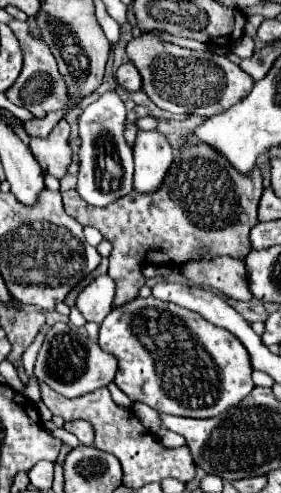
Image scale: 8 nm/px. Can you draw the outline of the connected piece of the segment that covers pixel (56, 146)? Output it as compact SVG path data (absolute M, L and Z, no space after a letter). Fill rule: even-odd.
M64 119L56 123L46 139L30 137L32 155L40 163L44 175L54 175L56 179L62 179L68 173L68 167L72 163L72 147L68 137L70 125Z

